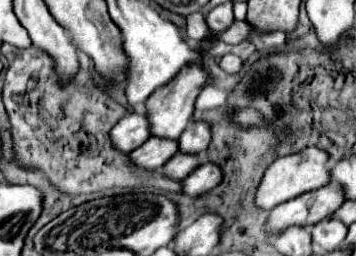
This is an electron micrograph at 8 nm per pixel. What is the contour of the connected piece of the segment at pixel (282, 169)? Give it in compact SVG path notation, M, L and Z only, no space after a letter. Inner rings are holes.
M307 147L307 149L299 151L299 153L277 157L273 161L273 165L265 171L263 181L261 181L259 189L257 189L257 197L255 197L257 207L273 209L275 205L285 203L285 201L289 201L289 199L293 199L293 197L297 197L297 195L301 195L305 191L313 191L313 189L319 189L319 187L327 185L331 181L327 161L329 161L327 151L323 151L319 147Z

